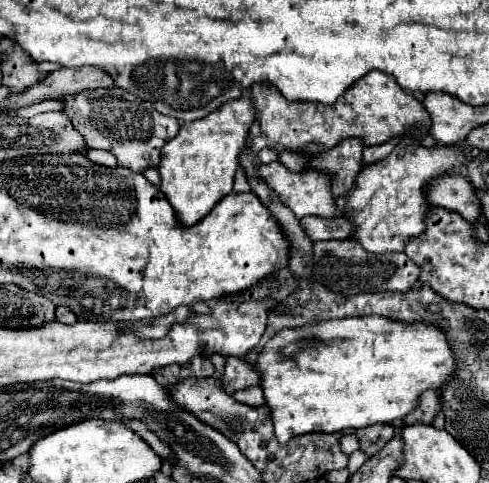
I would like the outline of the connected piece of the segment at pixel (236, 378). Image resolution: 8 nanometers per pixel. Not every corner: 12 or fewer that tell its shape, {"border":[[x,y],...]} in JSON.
{"border":[[226,359],[222,389],[258,385],[260,375],[246,361]]}

